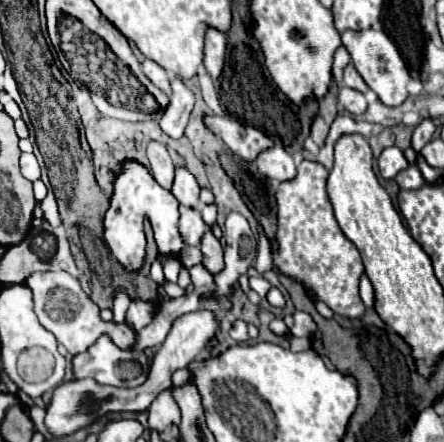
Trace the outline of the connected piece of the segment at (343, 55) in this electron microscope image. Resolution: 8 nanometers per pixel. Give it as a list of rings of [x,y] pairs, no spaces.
[[[338,48],[336,50],[336,56],[334,56],[334,78],[336,82],[340,84],[342,82],[342,72],[344,68],[350,64],[350,54],[346,48]]]

